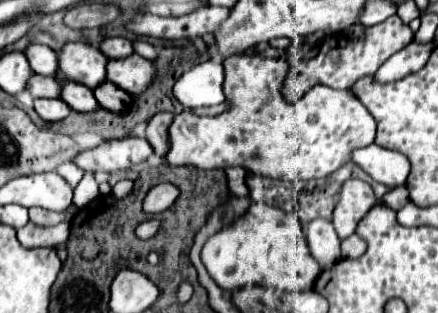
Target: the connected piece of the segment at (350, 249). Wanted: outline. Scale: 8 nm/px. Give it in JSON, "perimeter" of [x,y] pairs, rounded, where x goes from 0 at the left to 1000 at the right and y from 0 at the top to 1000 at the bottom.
{"perimeter":[[[813,748],[781,767],[781,818],[785,824],[817,824],[831,812],[831,799],[836,799],[836,773],[826,760],[817,760]]]}

